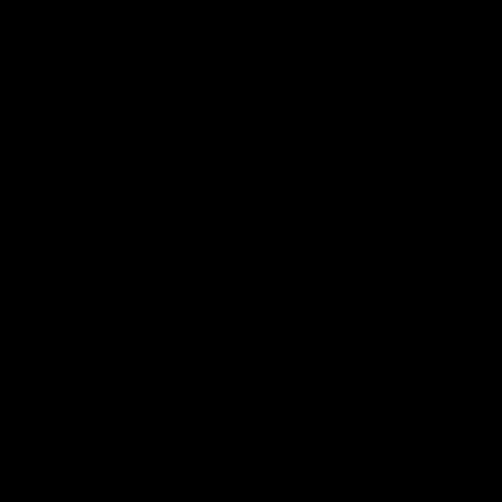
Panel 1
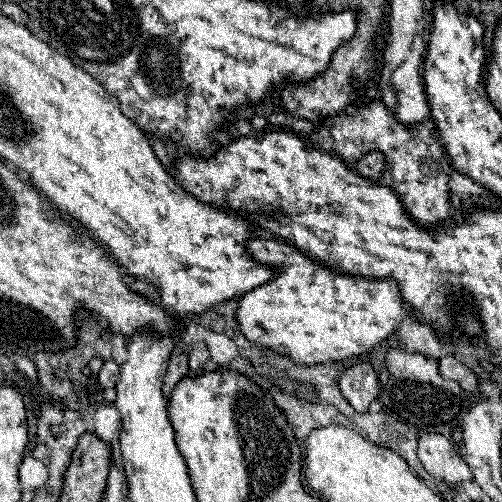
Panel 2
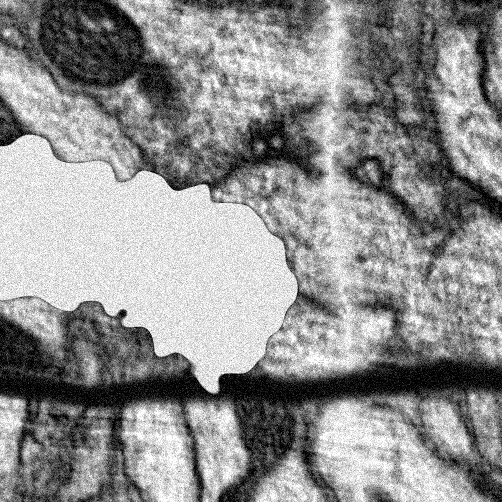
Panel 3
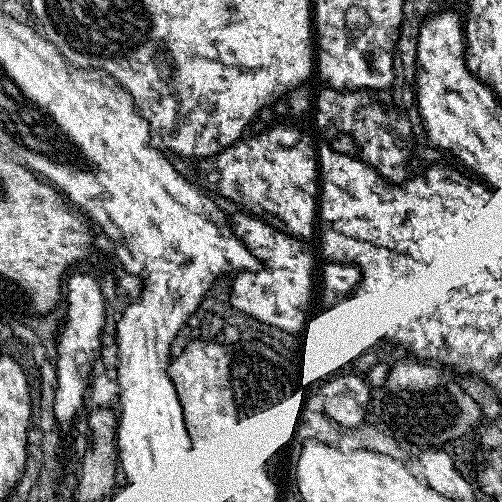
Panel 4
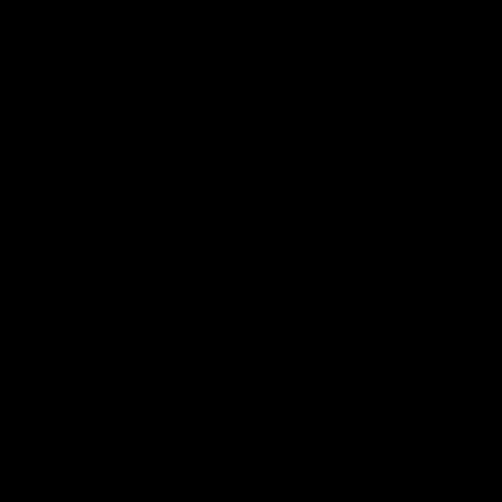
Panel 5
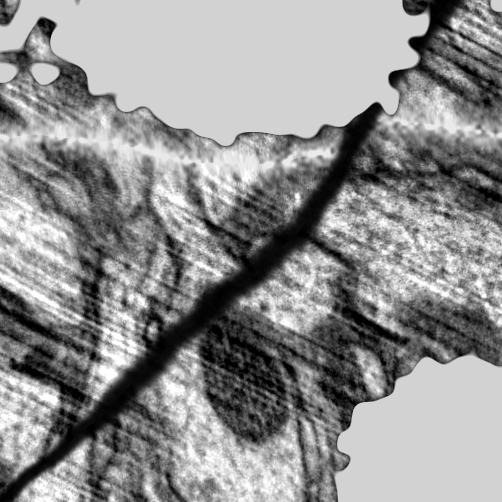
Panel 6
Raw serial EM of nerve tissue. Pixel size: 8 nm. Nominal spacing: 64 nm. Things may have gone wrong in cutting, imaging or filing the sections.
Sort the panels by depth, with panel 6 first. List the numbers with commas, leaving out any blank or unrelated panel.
6, 4, 3, 2

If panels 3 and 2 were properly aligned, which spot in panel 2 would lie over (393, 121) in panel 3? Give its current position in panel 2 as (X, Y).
(394, 116)

